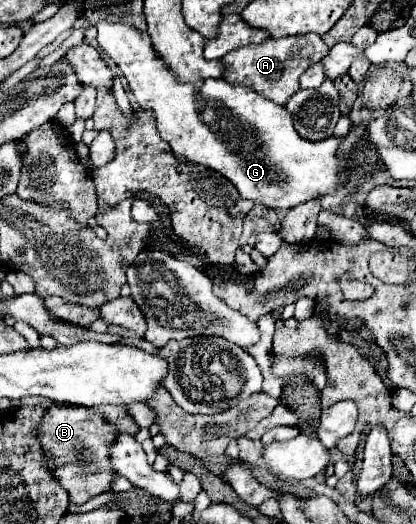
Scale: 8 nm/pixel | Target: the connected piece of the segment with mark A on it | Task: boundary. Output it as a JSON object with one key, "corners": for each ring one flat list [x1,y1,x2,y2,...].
{"corners":[[306,33,306,35,294,35,294,37,282,37,282,39,268,39,266,43,258,45,246,45,242,49,234,49,222,57,222,63,226,67,224,79,234,85,248,87,266,99,284,105,290,95,294,95,298,87,298,77,318,63,328,53,326,43,320,35]]}

